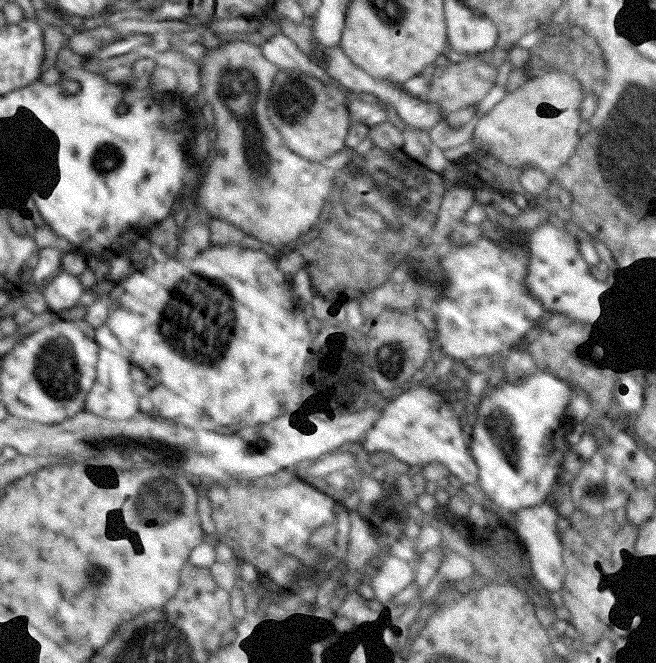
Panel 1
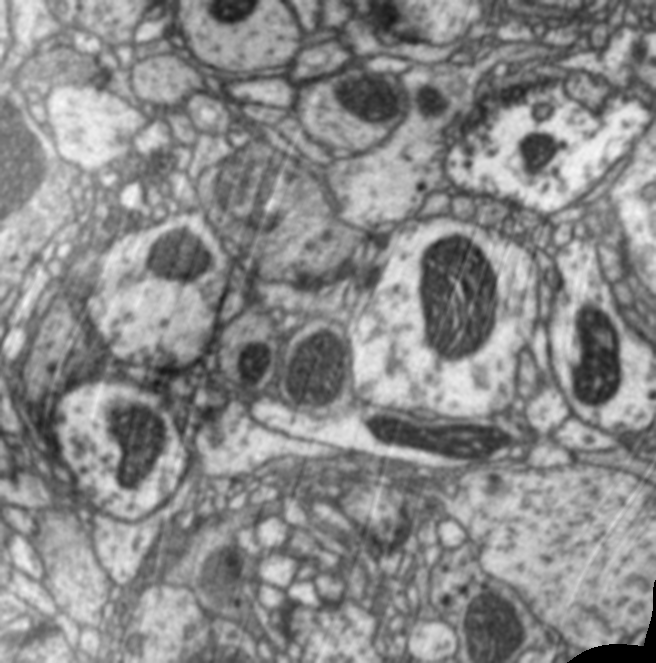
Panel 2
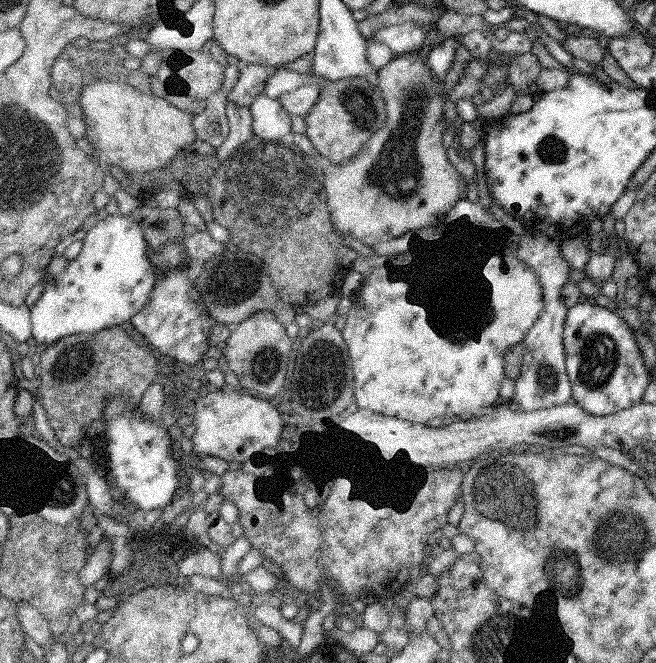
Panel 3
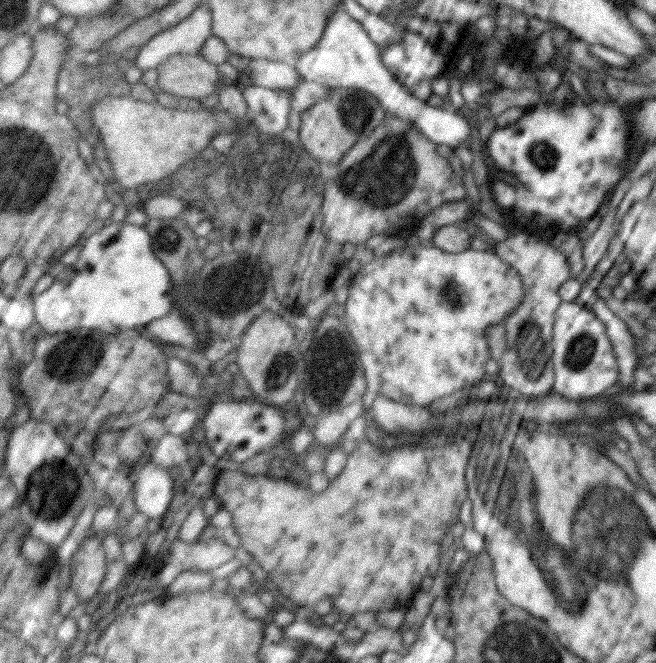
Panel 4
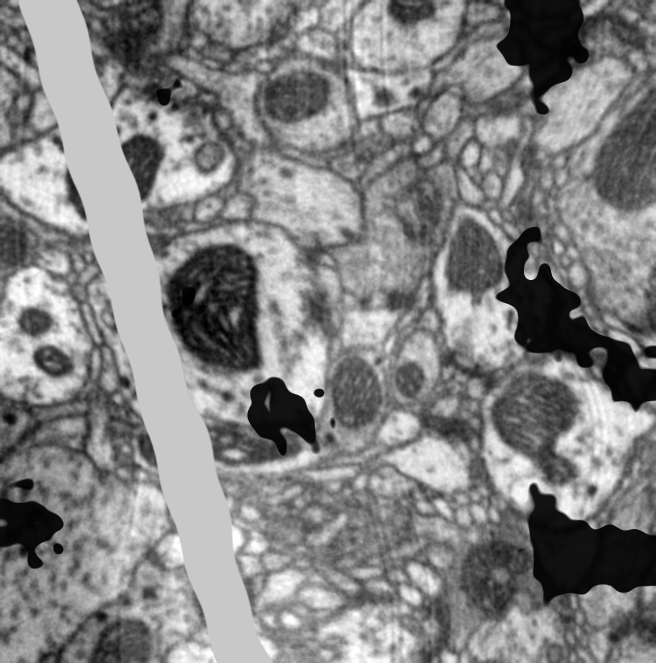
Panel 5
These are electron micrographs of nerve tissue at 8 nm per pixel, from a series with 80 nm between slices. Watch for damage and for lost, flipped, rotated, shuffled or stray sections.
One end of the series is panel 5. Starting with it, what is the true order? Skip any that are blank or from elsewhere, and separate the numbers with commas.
5, 2, 1, 3, 4

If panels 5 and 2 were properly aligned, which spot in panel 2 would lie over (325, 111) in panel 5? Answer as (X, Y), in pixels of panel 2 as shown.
(341, 108)

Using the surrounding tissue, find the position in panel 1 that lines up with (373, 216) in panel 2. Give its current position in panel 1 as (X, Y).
(287, 234)

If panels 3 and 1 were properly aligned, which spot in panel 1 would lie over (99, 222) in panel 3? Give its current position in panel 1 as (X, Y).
(566, 223)

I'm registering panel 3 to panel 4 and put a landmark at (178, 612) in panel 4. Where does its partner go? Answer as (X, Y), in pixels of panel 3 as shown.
(194, 602)

